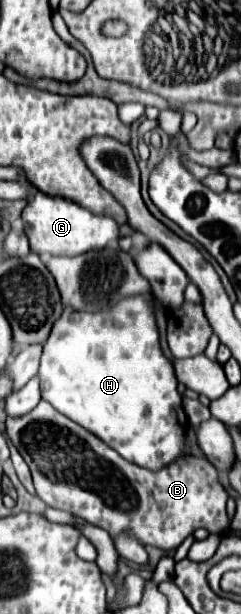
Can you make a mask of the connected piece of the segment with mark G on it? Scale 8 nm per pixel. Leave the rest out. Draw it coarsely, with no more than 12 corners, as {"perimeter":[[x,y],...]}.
{"perimeter":[[37,192],[31,250],[79,256],[119,238],[111,216]]}

